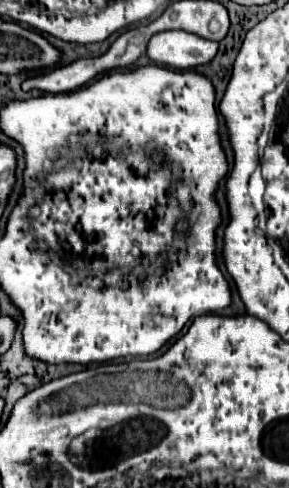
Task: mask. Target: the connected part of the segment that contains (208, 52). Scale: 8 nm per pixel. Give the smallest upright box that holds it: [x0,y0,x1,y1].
[148,30,218,70]

